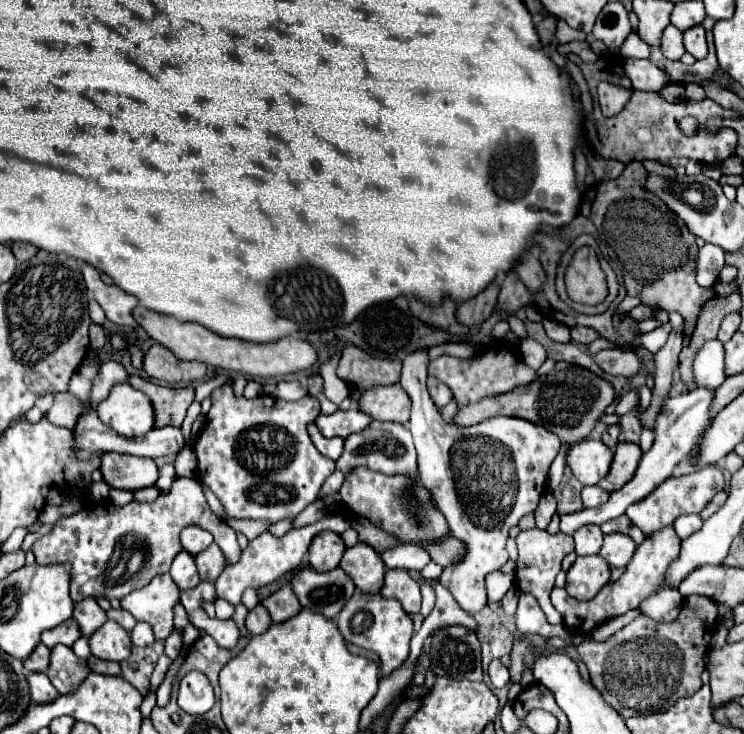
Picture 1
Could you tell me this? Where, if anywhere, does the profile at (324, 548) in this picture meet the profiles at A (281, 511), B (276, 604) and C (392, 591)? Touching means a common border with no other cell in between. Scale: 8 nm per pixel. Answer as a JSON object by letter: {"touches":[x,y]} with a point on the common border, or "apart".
{"A":"apart","B":"apart","C":"apart"}

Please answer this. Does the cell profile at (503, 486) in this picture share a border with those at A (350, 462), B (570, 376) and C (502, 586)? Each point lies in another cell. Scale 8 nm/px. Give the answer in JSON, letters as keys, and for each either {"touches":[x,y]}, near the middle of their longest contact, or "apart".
{"A":{"touches":[414,448]},"B":{"touches":[514,416]},"C":{"touches":[486,585]}}

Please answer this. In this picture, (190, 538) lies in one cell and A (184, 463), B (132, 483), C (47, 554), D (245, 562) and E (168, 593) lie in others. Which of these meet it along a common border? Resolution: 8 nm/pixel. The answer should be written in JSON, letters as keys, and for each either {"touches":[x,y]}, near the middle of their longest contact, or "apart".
{"A":"apart","B":"apart","C":{"touches":[194,525]},"D":"apart","E":"apart"}

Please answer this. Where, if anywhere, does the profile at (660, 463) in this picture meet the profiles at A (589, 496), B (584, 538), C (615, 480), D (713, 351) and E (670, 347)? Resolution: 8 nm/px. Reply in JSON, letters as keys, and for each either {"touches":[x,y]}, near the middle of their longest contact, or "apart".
{"A":{"touches":[599,505]},"B":{"touches":[585,525]},"C":{"touches":[631,478]},"D":{"touches":[704,388]},"E":{"touches":[658,411]}}

